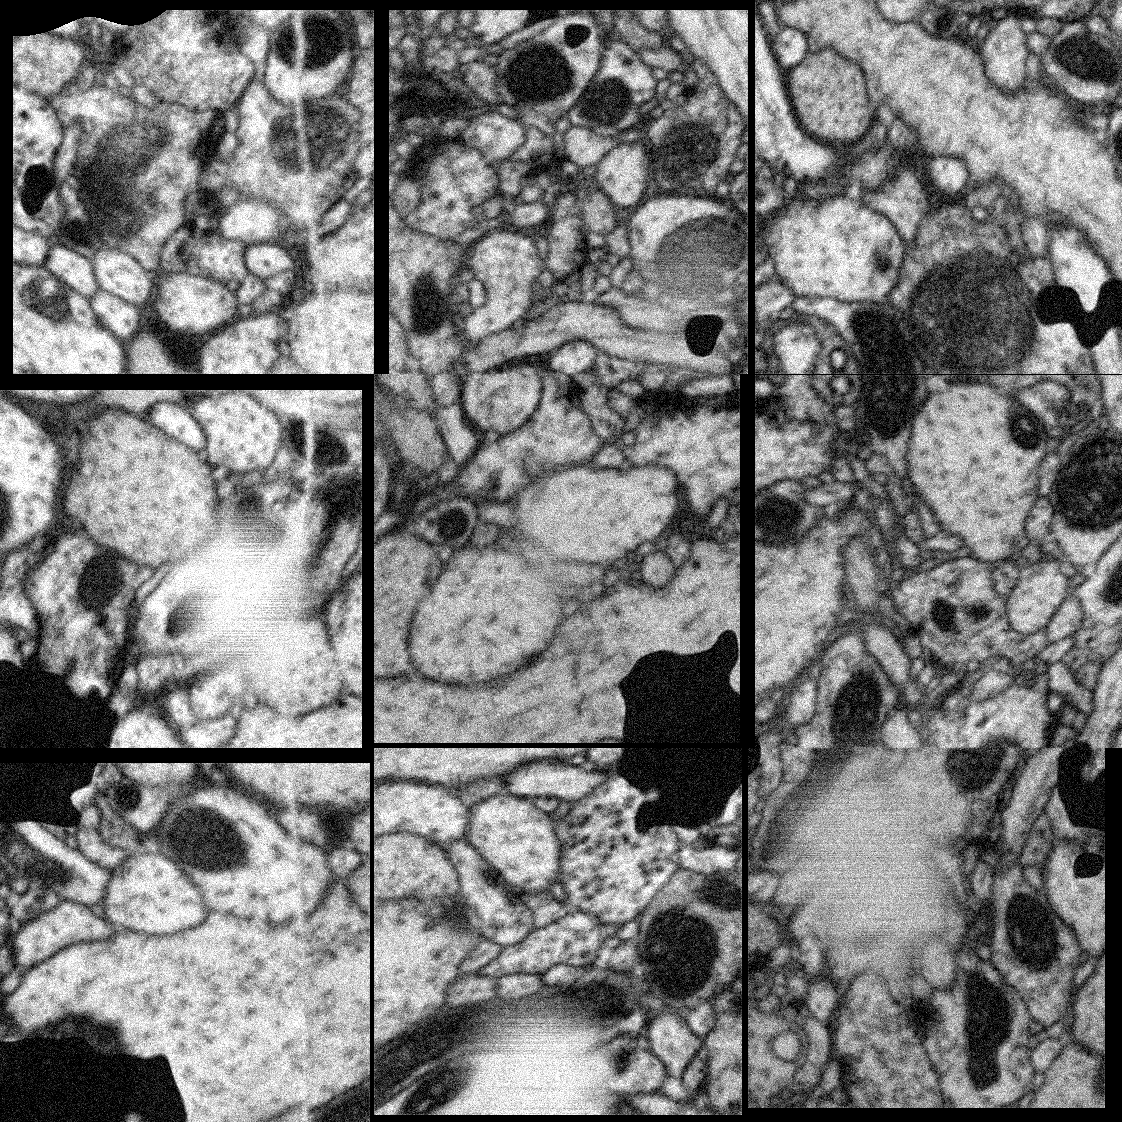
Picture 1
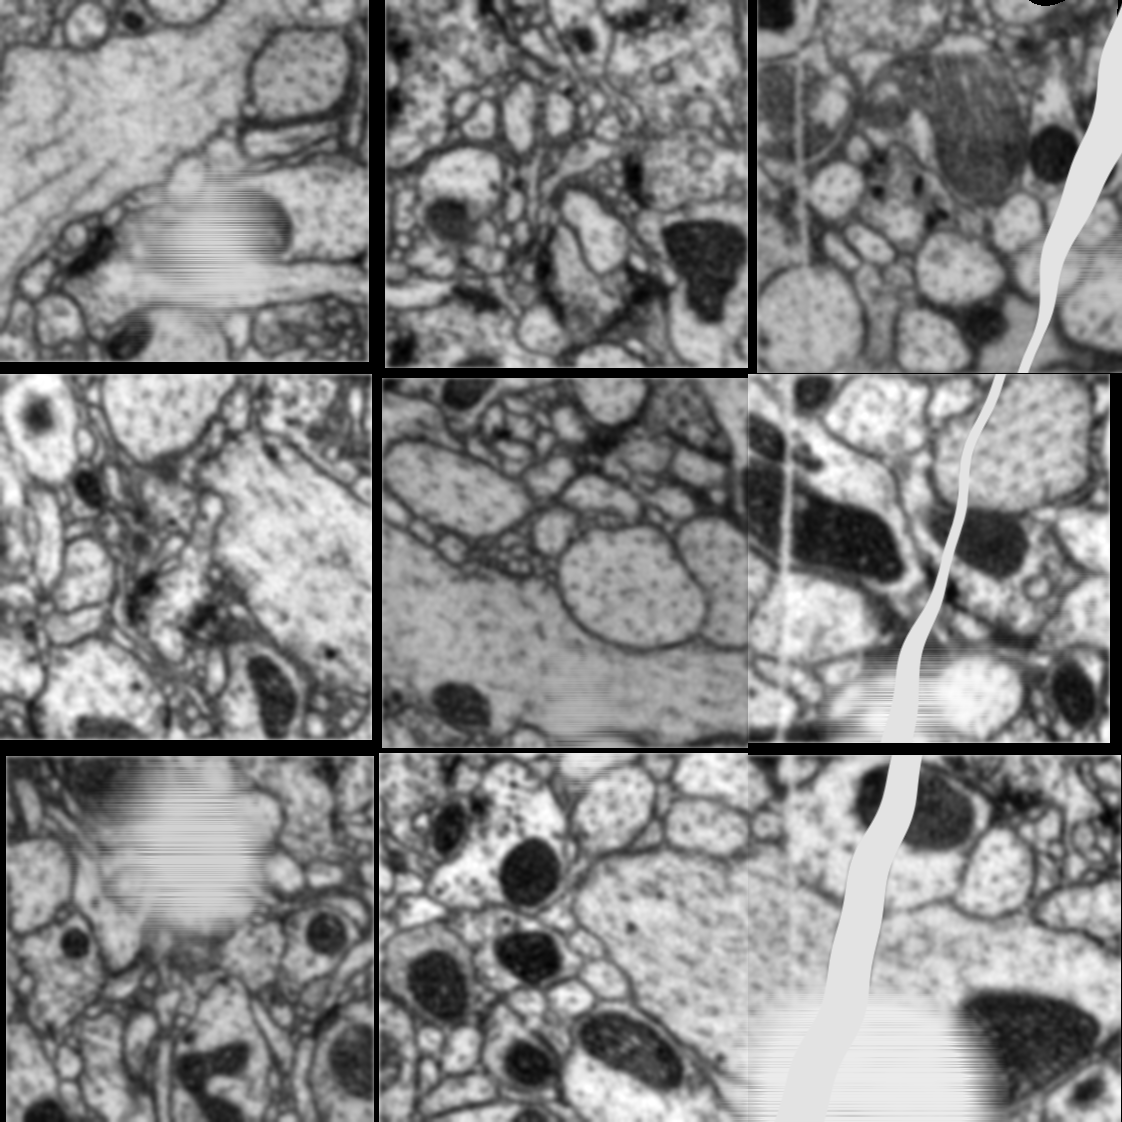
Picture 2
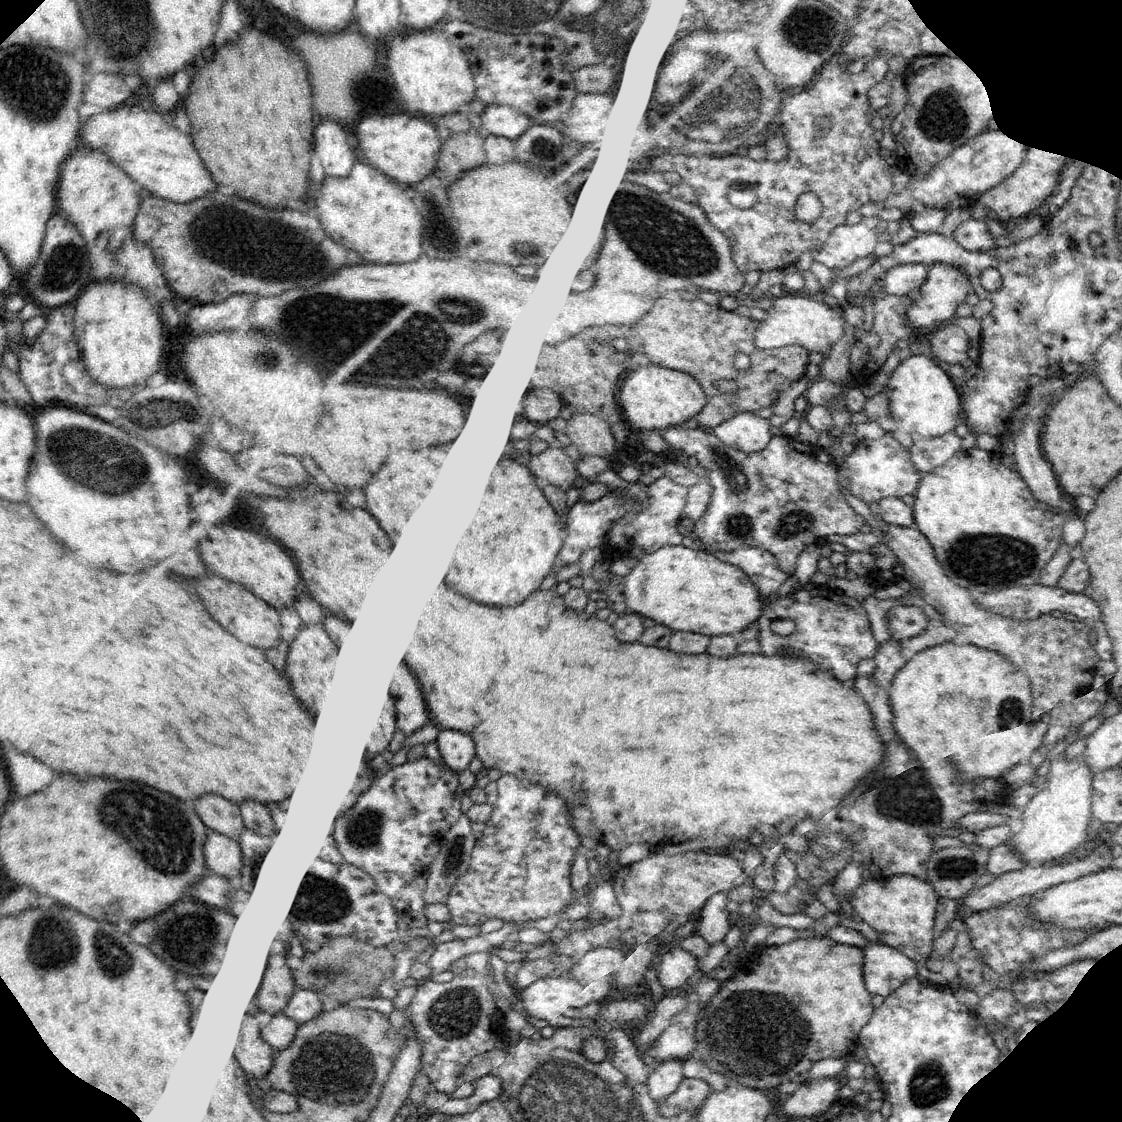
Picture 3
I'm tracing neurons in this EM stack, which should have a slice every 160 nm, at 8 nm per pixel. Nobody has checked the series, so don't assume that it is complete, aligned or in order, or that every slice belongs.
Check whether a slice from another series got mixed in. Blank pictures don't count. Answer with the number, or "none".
none

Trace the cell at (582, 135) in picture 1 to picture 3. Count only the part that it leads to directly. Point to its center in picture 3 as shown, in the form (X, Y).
(907, 282)

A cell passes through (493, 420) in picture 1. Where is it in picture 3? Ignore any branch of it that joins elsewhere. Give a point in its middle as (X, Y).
(657, 400)

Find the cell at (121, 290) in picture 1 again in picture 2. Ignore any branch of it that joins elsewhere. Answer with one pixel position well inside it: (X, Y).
(1020, 219)

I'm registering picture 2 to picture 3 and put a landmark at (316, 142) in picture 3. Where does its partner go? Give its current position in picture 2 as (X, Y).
(976, 396)

